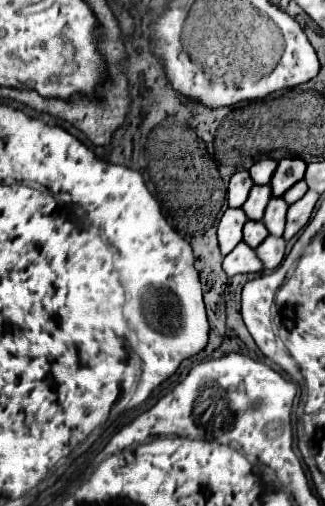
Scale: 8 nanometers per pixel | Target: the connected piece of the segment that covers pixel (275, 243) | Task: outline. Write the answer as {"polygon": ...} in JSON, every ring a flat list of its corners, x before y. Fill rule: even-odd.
{"polygon":[[269,235,257,249,255,249,257,257,261,259,265,271,273,271,281,265,283,257,285,257,285,239,283,237,273,237]]}

